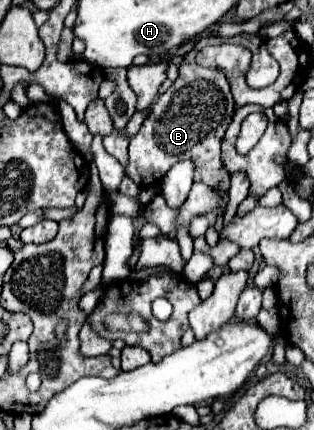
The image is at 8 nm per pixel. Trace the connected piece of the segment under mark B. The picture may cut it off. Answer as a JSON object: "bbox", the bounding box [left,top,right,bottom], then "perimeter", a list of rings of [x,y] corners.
{"bbox":[126,36,236,196],"perimeter":[[[216,36],[198,40],[198,44],[194,44],[194,48],[184,56],[178,68],[178,78],[164,94],[158,96],[158,102],[148,112],[140,132],[132,138],[130,162],[126,172],[138,186],[150,186],[162,180],[162,176],[170,170],[170,166],[174,166],[174,162],[190,158],[196,164],[200,182],[218,188],[222,194],[228,196],[230,174],[222,166],[220,144],[228,124],[232,122],[236,104],[230,94],[226,76],[220,70],[202,68],[194,60],[198,50],[210,44],[216,44]]]}

